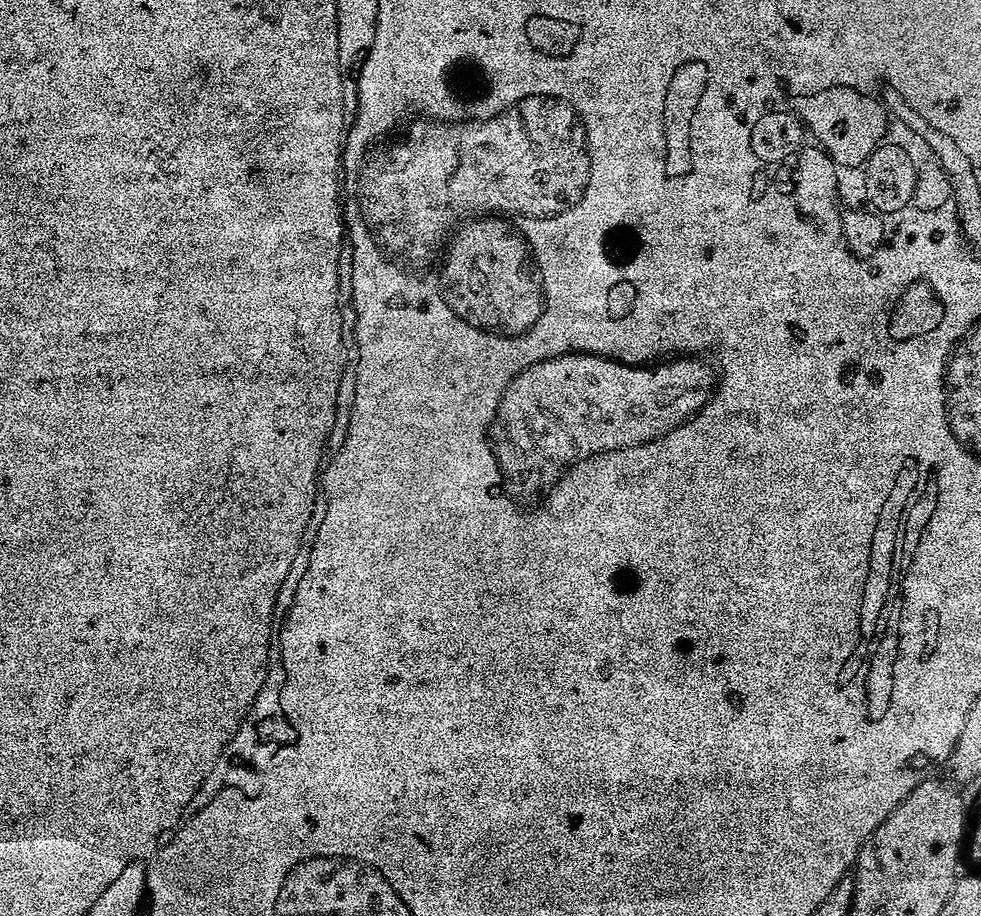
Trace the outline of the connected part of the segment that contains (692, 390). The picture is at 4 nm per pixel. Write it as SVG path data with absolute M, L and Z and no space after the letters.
M573 354L570 356L559 356L553 360L535 364L532 368L527 368L512 384L516 388L516 400L524 400L524 408L528 408L528 412L536 412L538 407L548 408L548 412L556 412L556 416L560 416L560 421L574 422L574 420L582 420L582 424L584 424L584 414L572 414L572 412L588 412L588 410L572 410L572 408L588 408L586 404L590 404L590 408L594 408L590 412L598 414L598 428L600 428L600 424L604 426L604 438L600 438L600 444L604 442L604 449L624 448L624 445L633 445L636 448L641 448L644 444L652 444L654 441L662 439L664 432L668 432L668 428L676 428L676 424L680 424L680 420L684 420L684 416L688 416L688 412L696 412L696 408L700 408L700 404L704 404L704 400L712 403L708 399L708 392L712 392L712 376L708 376L709 365L704 362L699 364L700 362L696 358L676 358L671 362L657 366L629 366L617 362L615 359L605 359L603 356Z

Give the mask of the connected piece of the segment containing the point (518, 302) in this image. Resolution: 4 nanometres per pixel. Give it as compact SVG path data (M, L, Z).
M476 218L451 237L442 295L457 318L472 328L501 338L519 338L542 318L544 290L530 259L527 239L508 224L504 218Z

